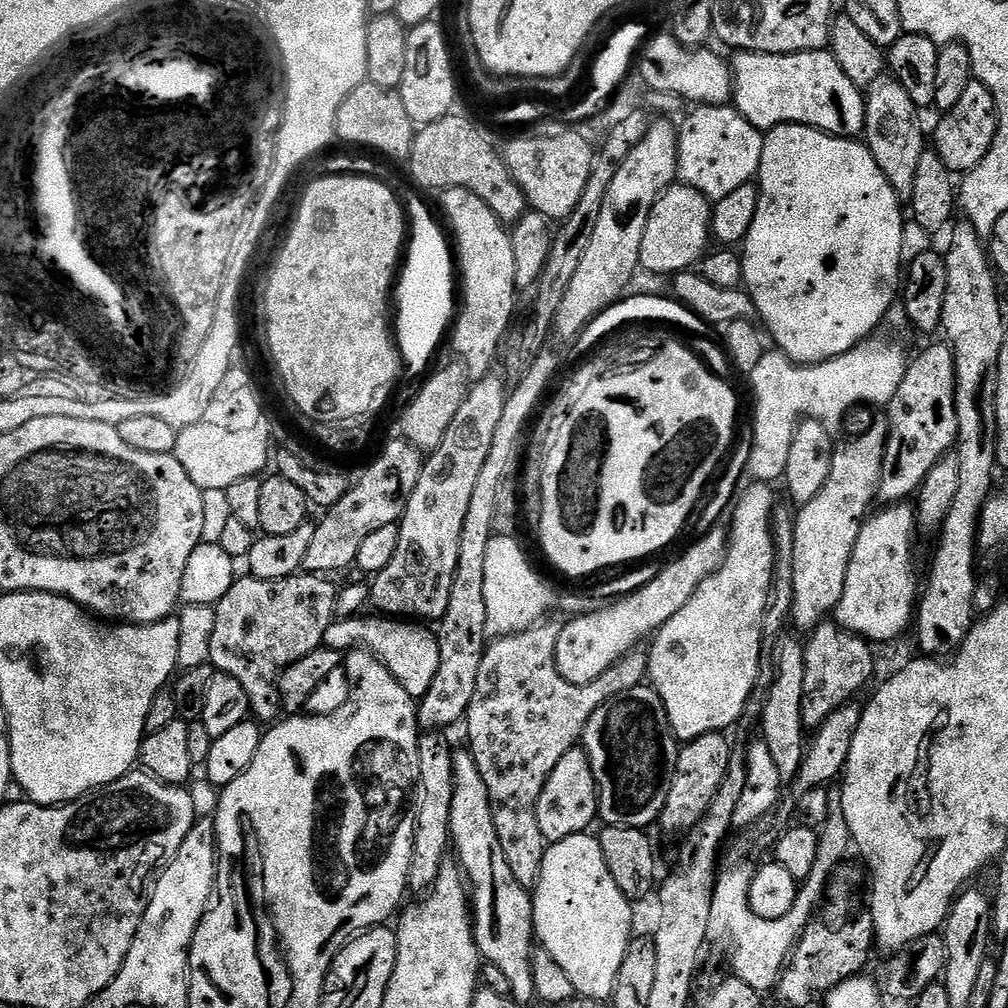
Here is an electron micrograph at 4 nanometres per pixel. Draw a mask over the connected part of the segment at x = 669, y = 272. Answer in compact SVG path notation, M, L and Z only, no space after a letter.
M683 182L673 183L671 188L660 194L650 210L650 218L646 222L646 230L642 234L640 268L643 271L653 272L656 276L668 276L668 278L675 277L677 272L695 269L709 251L711 234L712 204L703 194L694 190L688 184Z

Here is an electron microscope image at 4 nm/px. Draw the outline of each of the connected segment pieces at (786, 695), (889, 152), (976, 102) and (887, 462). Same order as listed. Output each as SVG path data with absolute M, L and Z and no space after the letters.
M785 639L778 654L775 680L769 688L760 719L760 732L767 744L783 784L795 781L806 751L806 729L801 721L803 679L805 678L804 647L801 641Z
M881 78L871 84L866 89L864 105L866 122L862 133L863 143L868 145L870 154L874 154L874 162L878 162L878 170L886 174L886 182L890 182L897 196L911 197L918 161L926 151L924 128L920 125L921 113L910 98L910 94L906 94L900 83L891 78Z
M974 82L966 86L966 91L962 93L962 102L958 102L958 106L954 106L939 118L941 120L936 124L934 151L940 155L942 162L946 162L952 173L972 172L978 166L978 162L986 158L1000 125L994 94L990 94L990 90L984 84Z
M947 343L932 344L925 352L911 357L906 378L902 386L898 386L898 394L894 394L894 398L886 405L888 442L884 445L878 493L885 505L891 506L915 497L926 474L930 474L934 467L934 462L953 451L958 434L955 393L954 354Z

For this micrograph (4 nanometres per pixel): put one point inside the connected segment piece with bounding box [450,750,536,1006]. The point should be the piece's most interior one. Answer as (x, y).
(501, 908)

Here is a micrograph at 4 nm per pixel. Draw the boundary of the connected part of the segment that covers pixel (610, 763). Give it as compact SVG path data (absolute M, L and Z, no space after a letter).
M631 688L594 710L590 722L586 722L582 747L590 758L598 786L599 819L609 828L651 829L666 806L682 747L656 689Z

